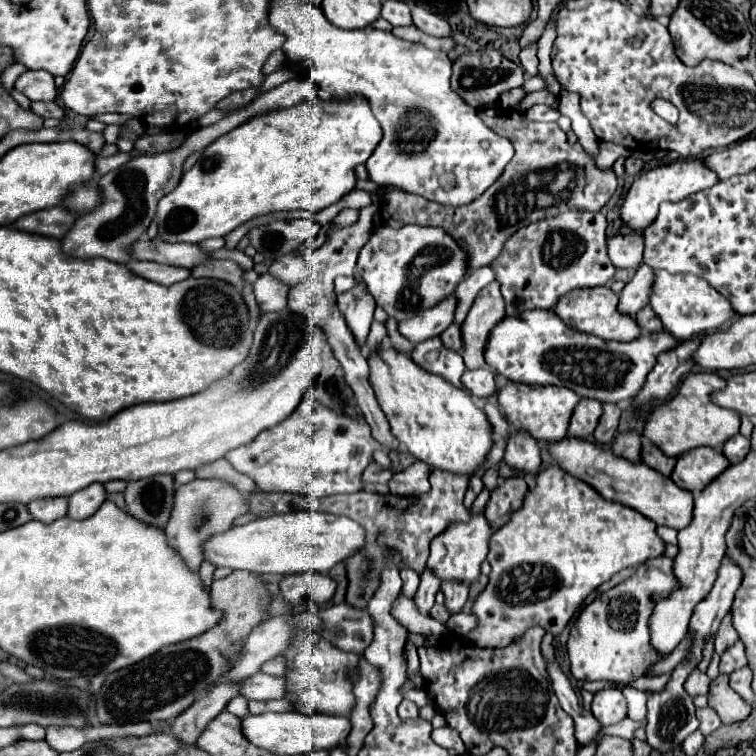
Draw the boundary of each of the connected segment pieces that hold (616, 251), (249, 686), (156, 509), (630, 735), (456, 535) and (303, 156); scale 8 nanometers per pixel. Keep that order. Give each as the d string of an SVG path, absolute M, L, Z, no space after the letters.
M615 234L607 238L609 258L617 268L637 268L643 260L643 236Z
M257 672L255 676L245 680L245 686L241 694L249 700L275 700L275 698L285 698L287 688L285 688L285 678L269 676L265 672Z
M153 476L129 482L123 492L129 514L163 528L173 506L173 486L173 476Z
M625 718L617 726L603 728L603 732L607 732L609 736L621 736L625 740L633 740L635 738L635 730L639 730L639 728L645 728L645 720L643 722L635 722L631 718Z
M471 516L469 524L455 524L445 530L445 534L439 534L431 542L431 556L427 560L427 568L441 580L441 582L465 582L471 586L477 582L481 570L481 562L487 558L489 552L489 536L493 530L489 530L489 524L485 522L485 516Z
M353 94L351 98L315 96L291 108L257 114L211 142L201 152L197 164L183 174L179 186L161 198L157 206L159 238L165 242L197 244L207 238L225 236L253 216L299 208L319 212L355 188L355 166L367 162L381 138L383 130L373 118L369 102L365 96L359 98L359 94Z

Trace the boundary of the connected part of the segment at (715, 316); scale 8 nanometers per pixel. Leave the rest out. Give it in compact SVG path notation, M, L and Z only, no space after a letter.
M655 270L649 304L663 322L663 328L677 340L687 340L693 334L715 332L735 314L729 300L717 294L717 290L713 290L703 278L697 278L695 274L671 274L667 270Z

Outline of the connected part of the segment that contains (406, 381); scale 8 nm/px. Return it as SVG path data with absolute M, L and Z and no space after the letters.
M379 348L371 358L371 384L377 400L391 424L391 434L429 468L473 476L485 464L493 448L491 424L485 412L477 408L465 390L455 388L437 374L429 374L415 366L409 356L393 348Z

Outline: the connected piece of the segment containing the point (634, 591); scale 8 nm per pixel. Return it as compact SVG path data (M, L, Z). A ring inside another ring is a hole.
M661 556L643 562L631 578L597 596L581 610L571 626L567 654L575 680L619 680L631 682L645 676L647 668L661 660L661 654L651 648L649 618L659 600L667 598L681 584L673 574L673 558Z

